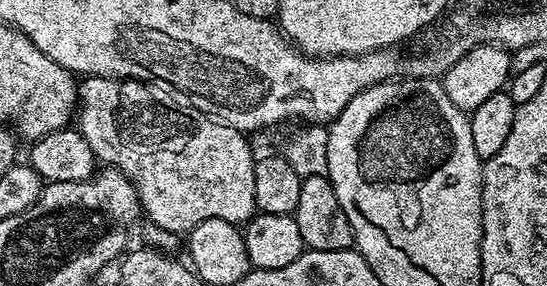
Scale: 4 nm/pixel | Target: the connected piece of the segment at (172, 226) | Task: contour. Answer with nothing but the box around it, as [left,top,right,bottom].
[77,76,257,236]

